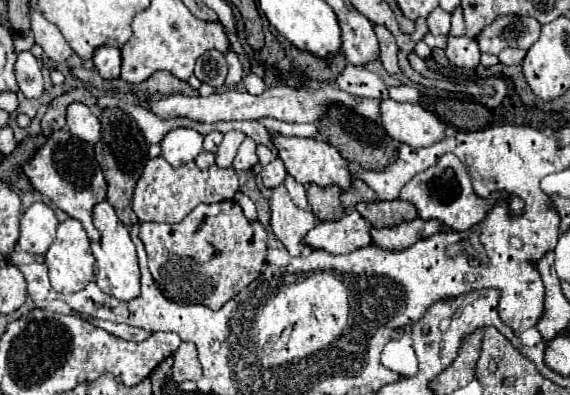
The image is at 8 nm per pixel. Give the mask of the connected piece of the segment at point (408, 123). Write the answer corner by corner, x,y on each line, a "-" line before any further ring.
392,99
380,101
380,125
386,133
412,147
428,147
444,137
446,125
418,103
398,103

